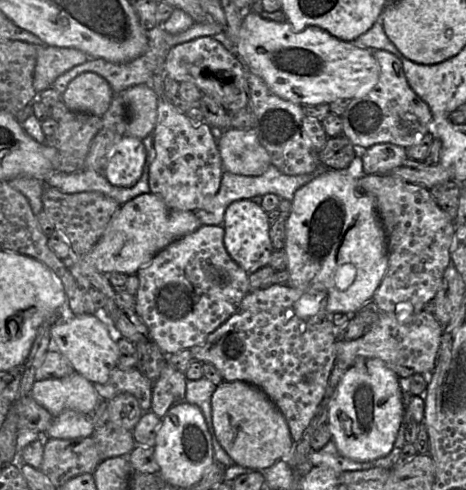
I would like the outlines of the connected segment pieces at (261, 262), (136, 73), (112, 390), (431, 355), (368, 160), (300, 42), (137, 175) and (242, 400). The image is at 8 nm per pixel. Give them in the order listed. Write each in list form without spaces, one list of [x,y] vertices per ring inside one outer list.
[[[239,200],[231,203],[224,214],[224,246],[230,257],[248,274],[269,265],[274,251],[270,237],[271,225],[267,212],[257,203]]]
[[[147,50],[143,55],[123,63],[113,63],[101,58],[90,58],[83,65],[77,65],[60,75],[52,84],[52,88],[61,95],[66,90],[66,83],[85,72],[94,72],[104,78],[114,93],[139,84],[148,84],[154,71],[154,56]]]
[[[116,367],[104,384],[92,383],[101,400],[110,400],[120,393],[130,393],[138,401],[143,412],[151,409],[153,383],[139,370]]]
[[[379,310],[377,321],[358,339],[336,341],[336,362],[351,367],[360,358],[378,358],[398,377],[407,379],[415,374],[428,376],[435,368],[441,344],[442,325],[434,313],[420,312],[406,321],[399,321],[393,313]]]
[[[391,143],[375,144],[364,151],[363,172],[366,175],[389,174],[407,159],[406,149]]]
[[[254,12],[247,13],[242,20],[235,54],[249,71],[266,83],[273,94],[302,106],[330,104],[338,99],[361,97],[376,85],[379,78],[379,64],[371,50],[339,40],[316,26],[295,32],[288,21],[267,20]]]
[[[125,134],[115,145],[102,174],[112,185],[132,187],[141,178],[145,160],[142,140]]]
[[[223,381],[211,397],[211,410],[215,436],[236,465],[251,470],[269,469],[291,452],[294,441],[288,423],[259,388],[243,381]]]

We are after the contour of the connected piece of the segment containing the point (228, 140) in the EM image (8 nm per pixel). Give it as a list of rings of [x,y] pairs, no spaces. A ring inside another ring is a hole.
[[[229,128],[217,139],[224,171],[260,176],[272,164],[267,150],[261,144],[254,128]]]

